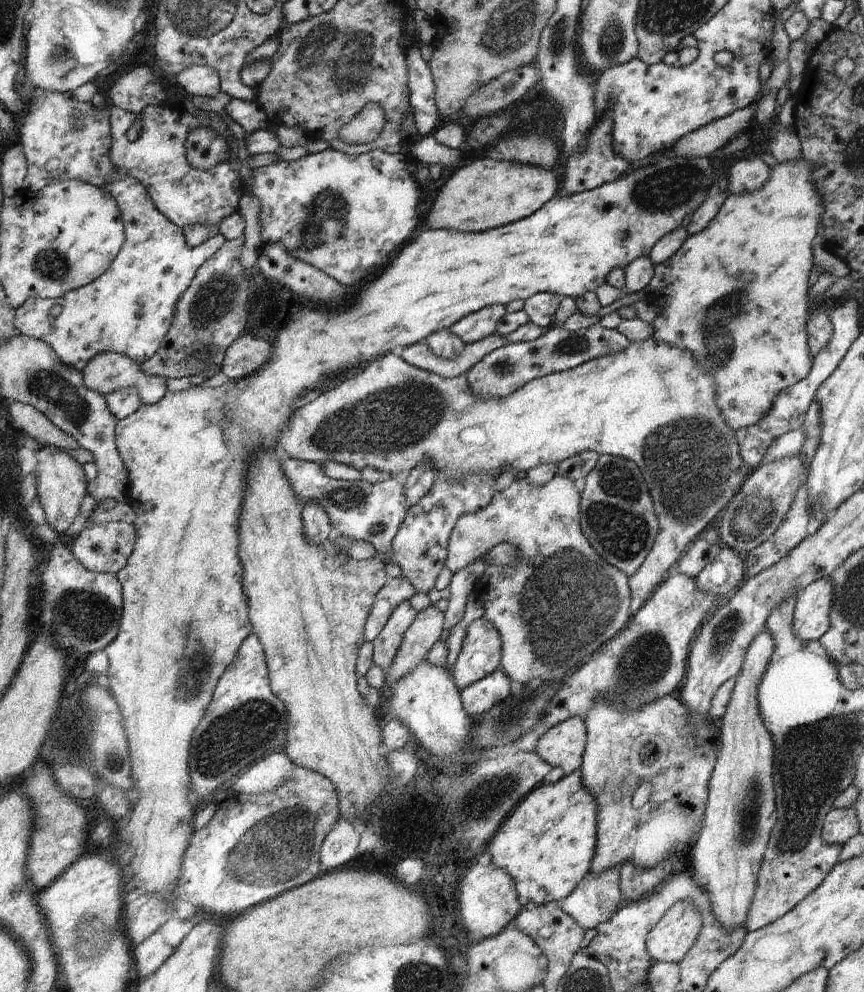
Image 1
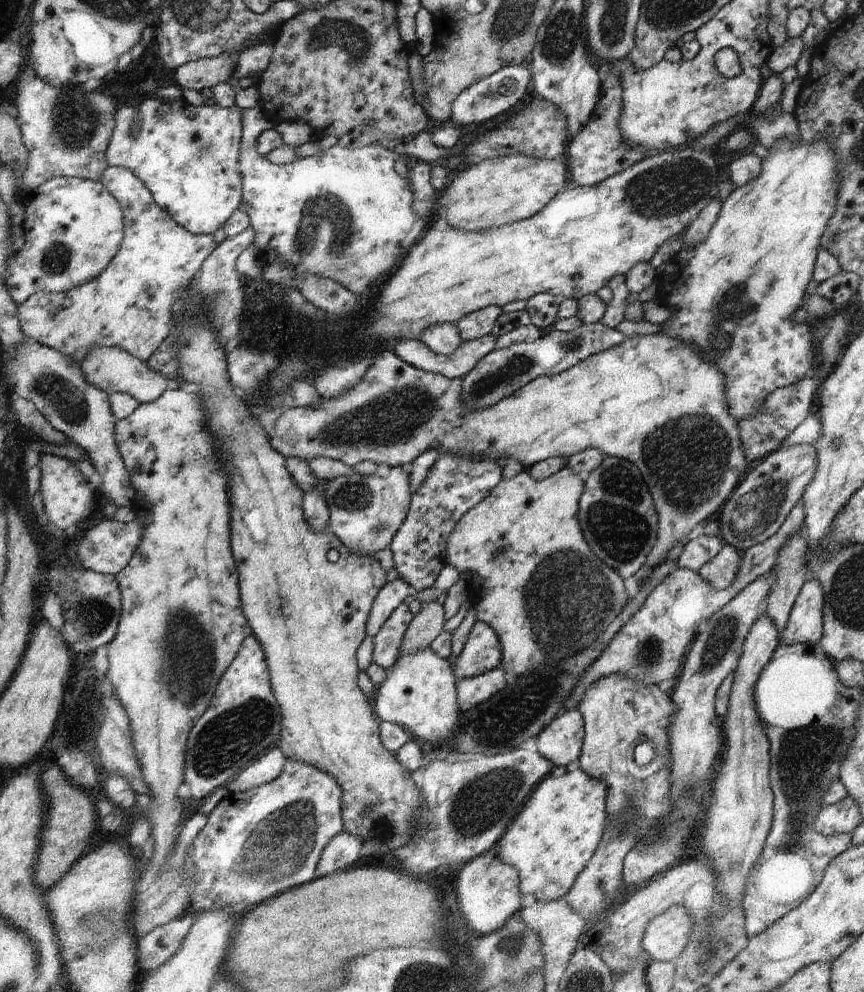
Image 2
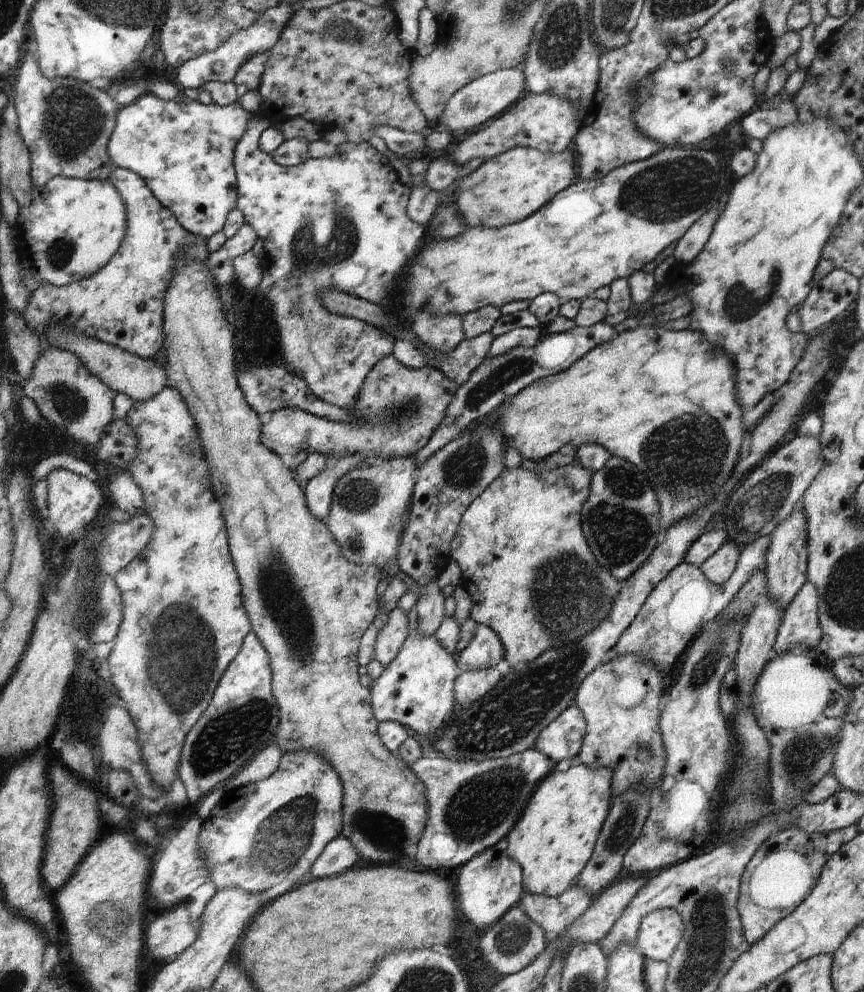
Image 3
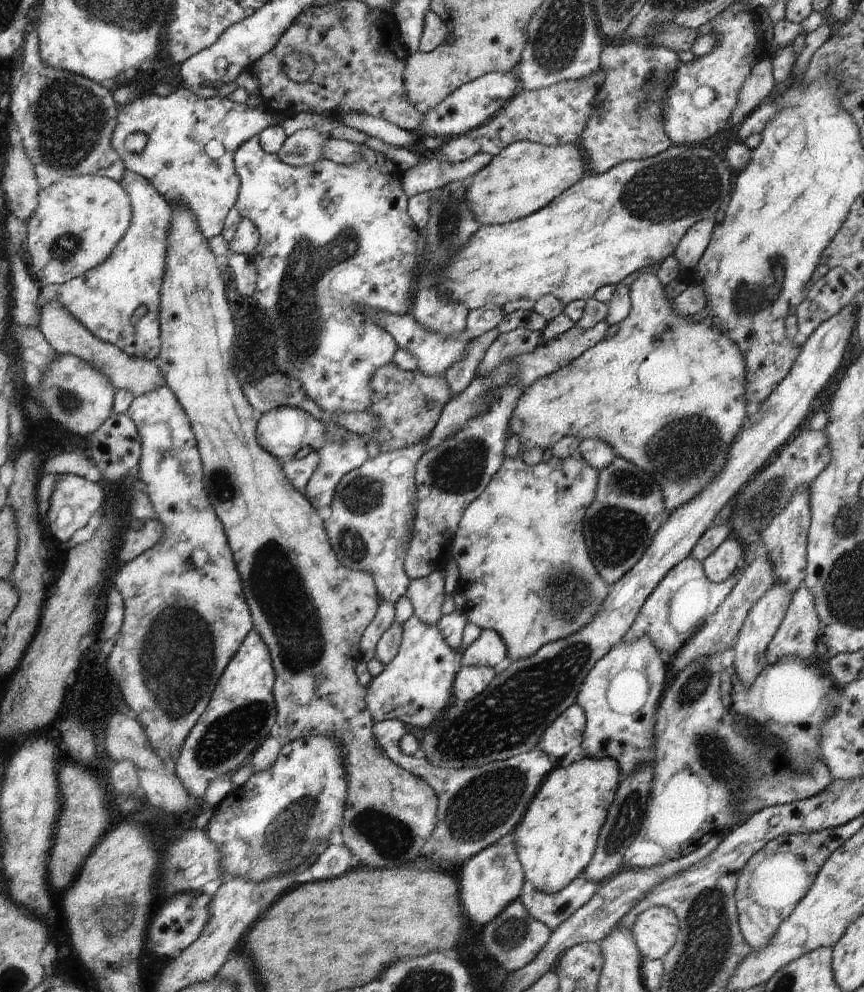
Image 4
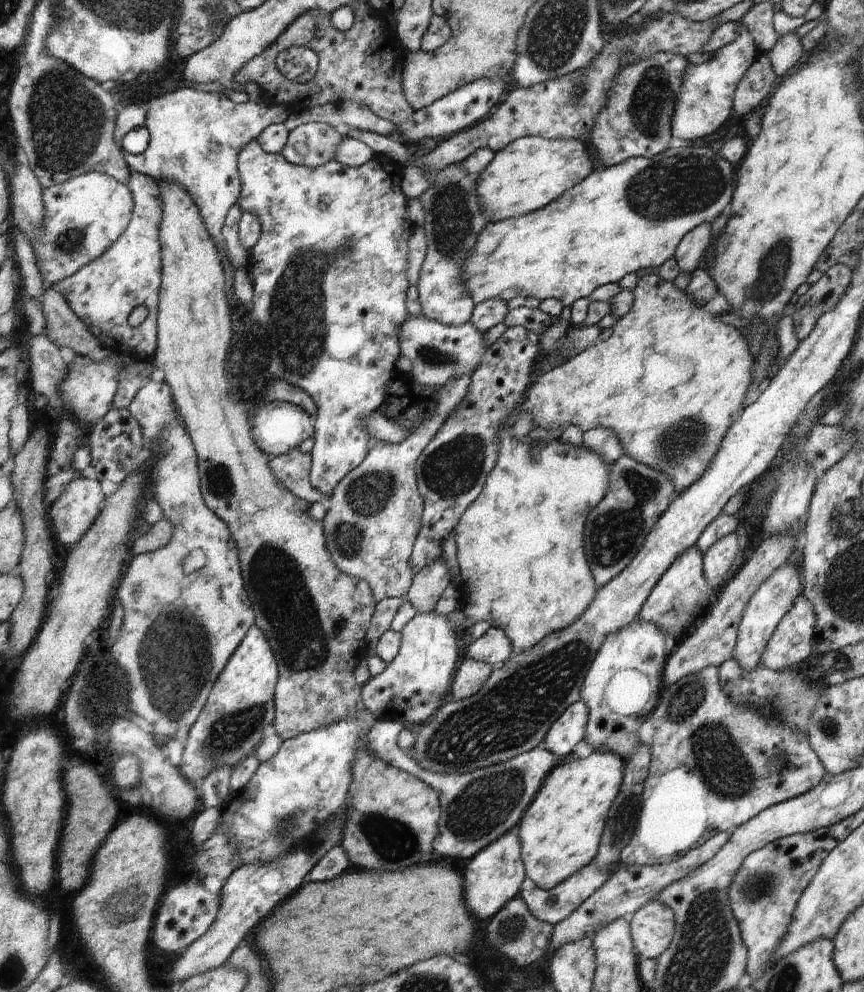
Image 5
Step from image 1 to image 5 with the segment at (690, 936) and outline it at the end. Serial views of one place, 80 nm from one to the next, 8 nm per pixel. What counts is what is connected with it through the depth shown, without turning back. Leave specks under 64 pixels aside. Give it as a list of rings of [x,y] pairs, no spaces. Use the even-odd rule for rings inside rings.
[[[654,899],[632,915],[631,939],[639,958],[657,959],[668,948],[675,933],[673,910]]]

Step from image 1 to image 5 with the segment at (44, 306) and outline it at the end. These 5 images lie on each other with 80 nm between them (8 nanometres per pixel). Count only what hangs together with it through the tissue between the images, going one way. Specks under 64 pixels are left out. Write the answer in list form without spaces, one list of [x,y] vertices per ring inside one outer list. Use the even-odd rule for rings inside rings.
[[[132,171],[128,178],[128,188],[134,198],[132,218],[123,234],[96,260],[92,260],[73,276],[50,286],[55,292],[64,296],[68,307],[74,315],[83,322],[88,331],[96,338],[102,346],[115,350],[119,354],[129,352],[131,355],[144,354],[152,356],[157,350],[157,315],[159,312],[159,291],[161,286],[161,252],[159,242],[159,227],[162,219],[160,208],[160,192],[158,183],[151,177]],[[137,306],[145,306],[148,310],[146,320],[137,328],[128,324],[128,317]]]

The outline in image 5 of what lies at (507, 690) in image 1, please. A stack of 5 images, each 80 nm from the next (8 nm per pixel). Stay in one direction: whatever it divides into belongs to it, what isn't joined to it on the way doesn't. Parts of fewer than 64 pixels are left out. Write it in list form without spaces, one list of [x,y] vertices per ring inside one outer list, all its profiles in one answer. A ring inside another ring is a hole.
[[[466,659],[453,678],[449,699],[461,701],[476,694],[492,674],[492,665]]]

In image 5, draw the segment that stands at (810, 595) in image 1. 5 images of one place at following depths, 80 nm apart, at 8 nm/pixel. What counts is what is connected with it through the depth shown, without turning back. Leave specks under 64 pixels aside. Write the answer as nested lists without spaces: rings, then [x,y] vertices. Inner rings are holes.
[[[800,595],[796,598],[792,610],[784,615],[778,624],[770,642],[766,645],[761,656],[762,666],[771,671],[788,670],[797,667],[797,664],[804,662],[813,651],[813,638],[815,637],[816,614],[810,606],[807,598]]]

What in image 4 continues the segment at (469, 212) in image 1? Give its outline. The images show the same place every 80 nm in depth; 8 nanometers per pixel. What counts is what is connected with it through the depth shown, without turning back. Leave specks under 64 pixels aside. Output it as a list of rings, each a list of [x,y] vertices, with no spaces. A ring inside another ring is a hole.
[[[518,141],[509,144],[472,176],[465,188],[465,201],[474,220],[480,225],[501,225],[527,217],[552,202],[585,174],[578,144],[547,147],[538,143]]]

